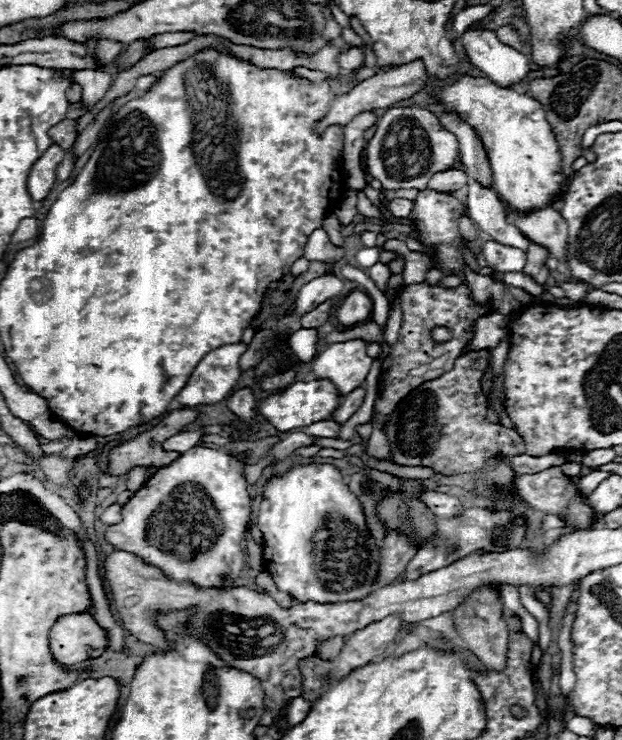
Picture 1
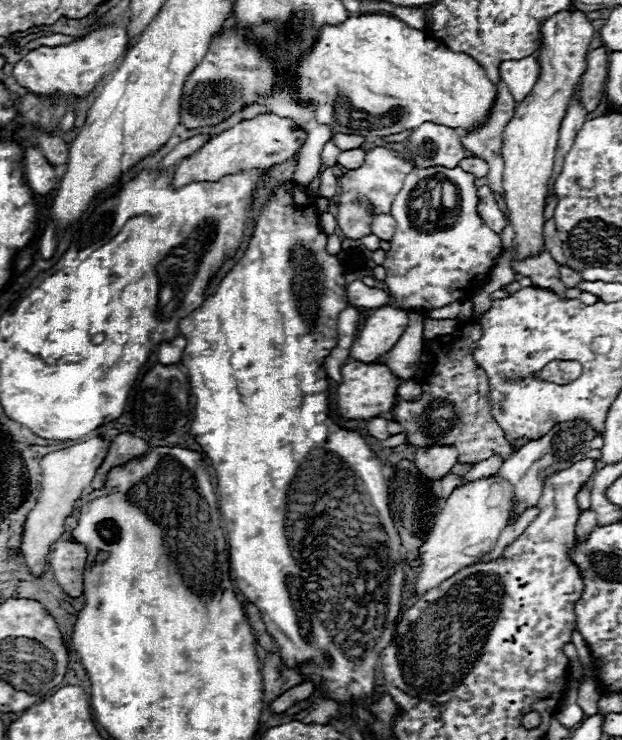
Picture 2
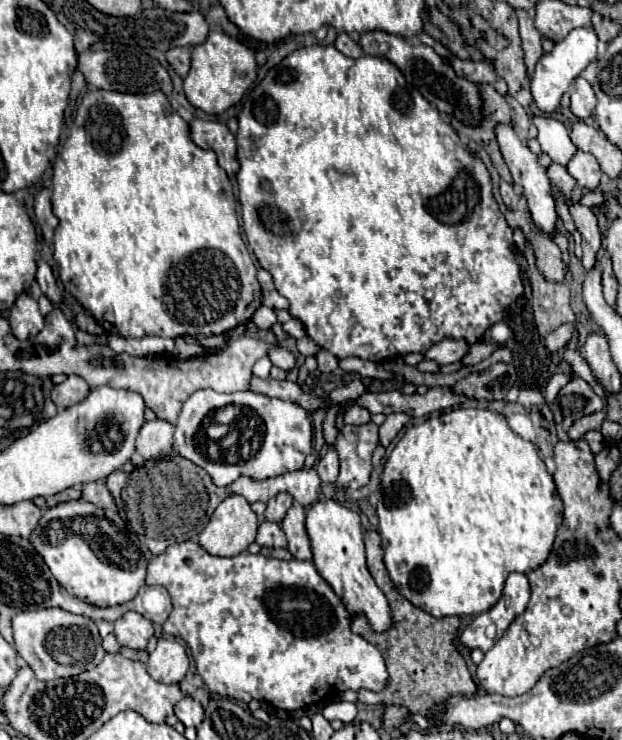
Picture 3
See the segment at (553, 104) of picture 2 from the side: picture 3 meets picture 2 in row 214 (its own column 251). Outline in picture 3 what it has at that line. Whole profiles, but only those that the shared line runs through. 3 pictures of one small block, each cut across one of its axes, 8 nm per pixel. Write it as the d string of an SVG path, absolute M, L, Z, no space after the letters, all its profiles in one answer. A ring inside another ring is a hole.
M230 496L210 516L200 544L212 556L236 556L256 540L256 530L258 520L246 498Z

